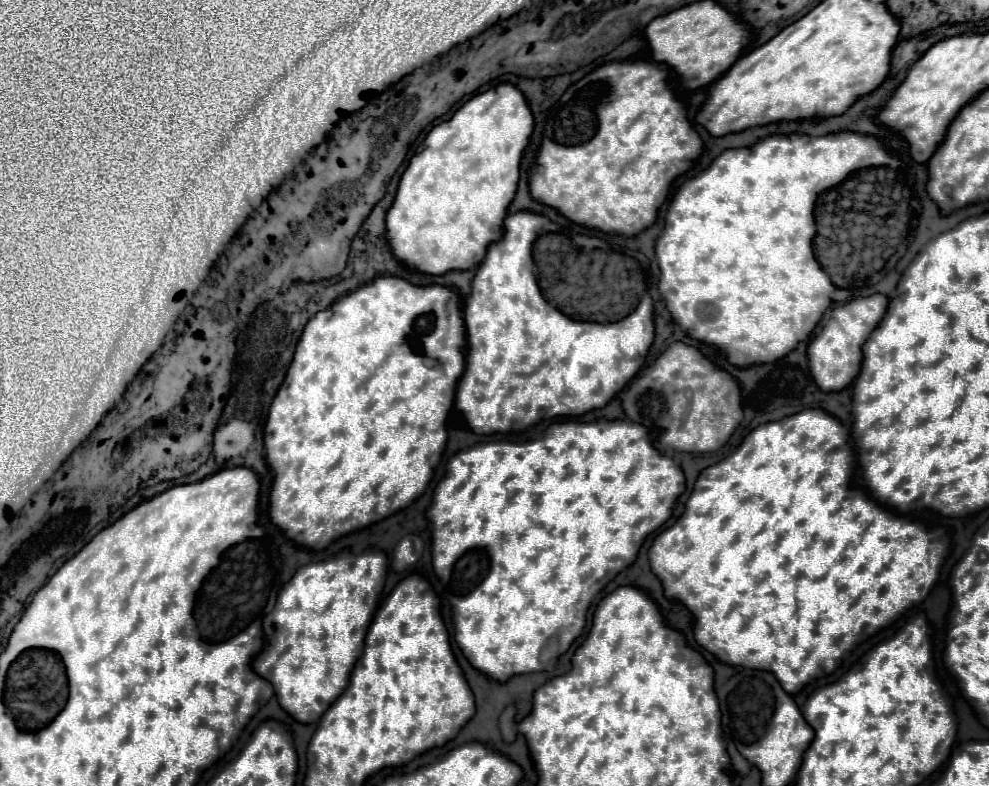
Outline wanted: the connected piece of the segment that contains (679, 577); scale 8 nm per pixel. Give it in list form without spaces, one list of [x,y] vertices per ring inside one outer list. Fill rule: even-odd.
[[[805,409],[781,421],[759,425],[743,439],[743,443],[727,459],[701,471],[701,475],[695,481],[695,489],[685,503],[685,513],[673,527],[659,533],[649,549],[649,565],[651,571],[659,577],[665,597],[683,603],[691,611],[695,619],[695,641],[705,651],[715,655],[721,663],[773,673],[789,695],[799,693],[811,679],[833,673],[839,665],[837,661],[841,661],[843,653],[851,651],[855,643],[869,639],[879,629],[891,625],[891,621],[905,613],[911,605],[921,603],[937,579],[939,563],[945,551],[945,541],[937,531],[929,531],[921,523],[903,519],[893,511],[889,513],[887,509],[871,501],[871,497],[863,489],[853,485],[855,455],[851,449],[853,443],[849,431],[837,419],[833,419],[821,409]]]

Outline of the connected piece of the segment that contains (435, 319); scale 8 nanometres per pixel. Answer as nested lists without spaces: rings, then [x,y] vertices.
[[[375,277],[373,283],[359,287],[357,291],[337,299],[329,309],[319,311],[305,325],[299,345],[295,347],[293,363],[285,375],[283,385],[279,387],[279,393],[275,395],[275,401],[271,403],[267,425],[265,425],[265,437],[263,437],[265,461],[269,463],[275,475],[269,493],[269,519],[285,533],[289,541],[293,541],[299,547],[309,547],[311,551],[321,551],[327,545],[331,545],[335,539],[359,527],[379,523],[387,517],[387,513],[405,509],[413,499],[423,495],[447,441],[445,419],[449,409],[453,407],[455,385],[465,367],[463,347],[465,347],[465,327],[461,317],[459,295],[441,285],[415,287],[399,277]]]

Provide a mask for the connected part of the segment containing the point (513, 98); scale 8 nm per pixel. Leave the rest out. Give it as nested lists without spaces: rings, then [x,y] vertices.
[[[509,83],[471,97],[449,121],[435,125],[401,175],[395,201],[387,211],[385,239],[393,257],[409,269],[427,275],[445,275],[449,271],[469,271],[477,267],[485,257],[487,245],[503,233],[503,217],[515,197],[519,163],[531,131],[533,115],[527,101],[521,91]]]

